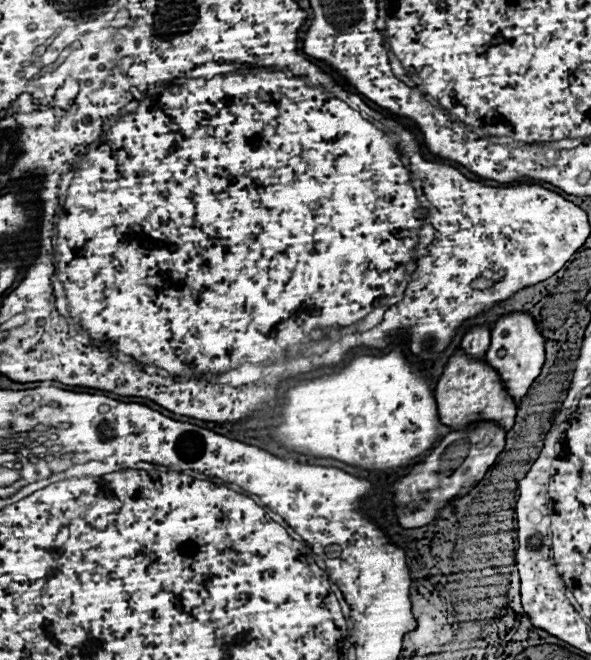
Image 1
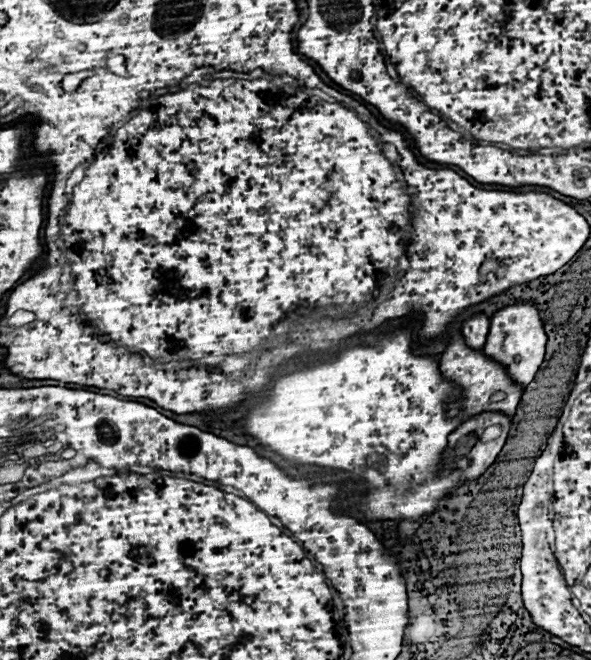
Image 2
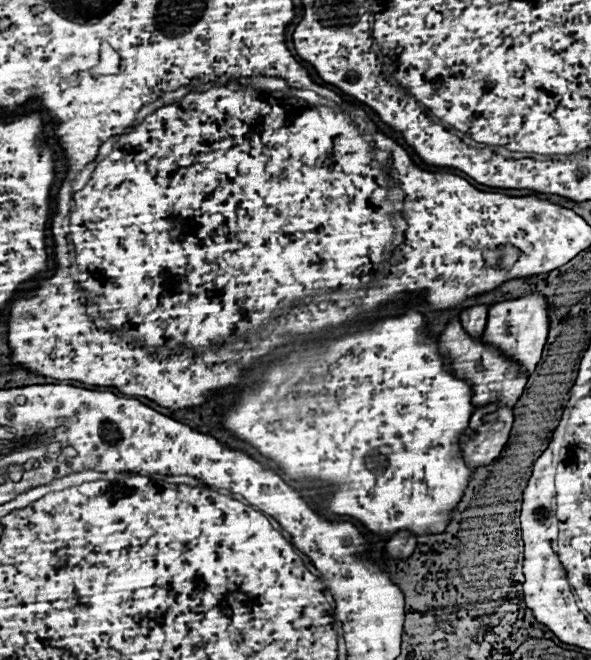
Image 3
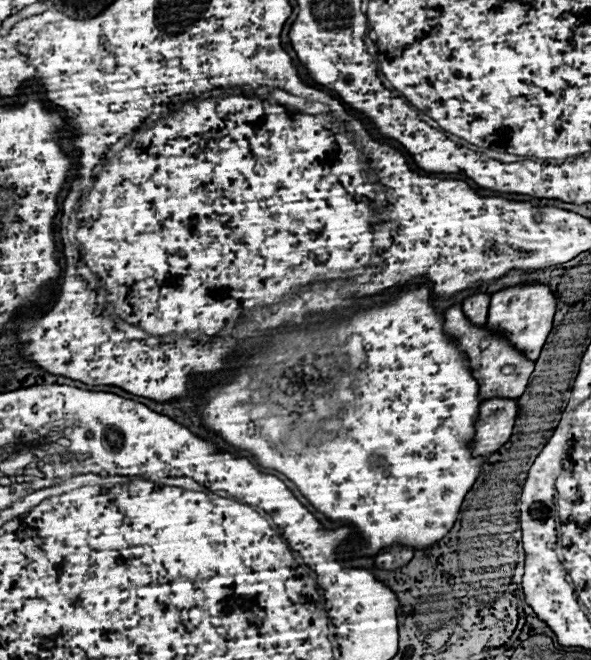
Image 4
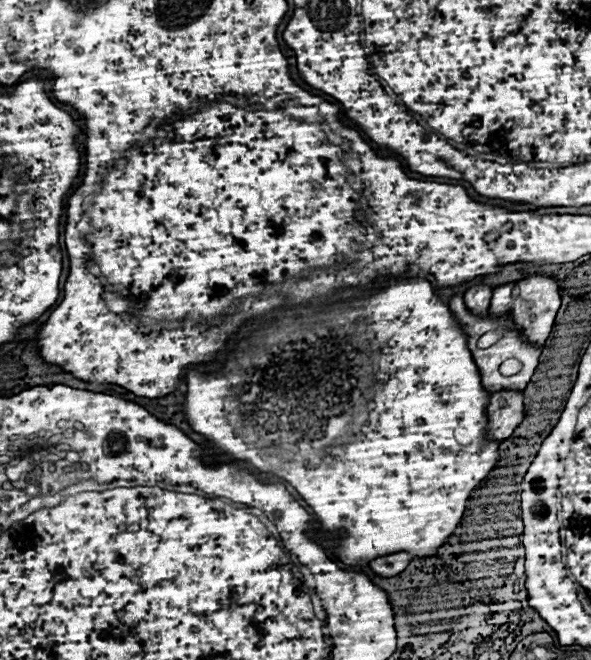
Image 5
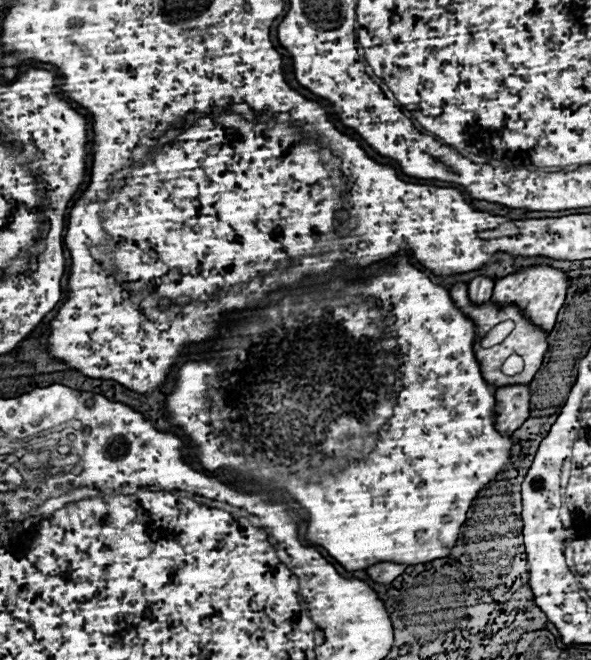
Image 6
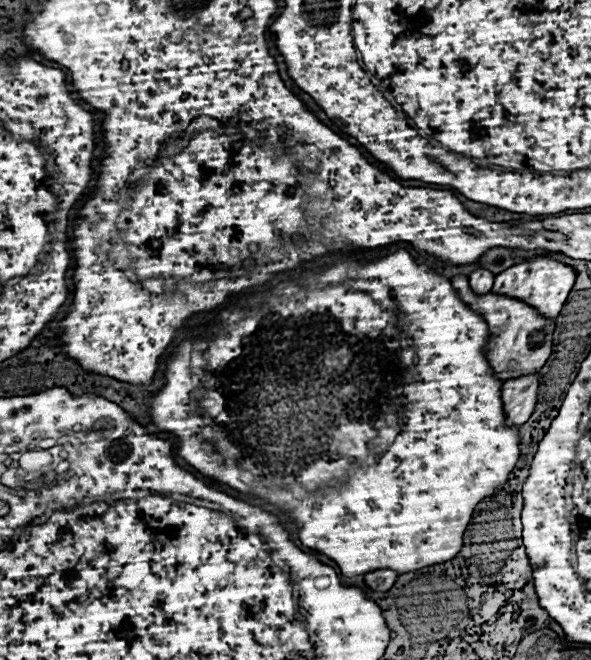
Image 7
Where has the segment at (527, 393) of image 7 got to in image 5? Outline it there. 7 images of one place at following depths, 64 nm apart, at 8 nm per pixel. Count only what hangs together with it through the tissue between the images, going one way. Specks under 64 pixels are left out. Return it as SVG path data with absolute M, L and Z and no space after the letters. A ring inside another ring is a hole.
M494 392L490 394L490 404L486 406L486 418L488 418L488 430L486 434L502 442L512 436L514 428L524 418L524 394L522 392Z

